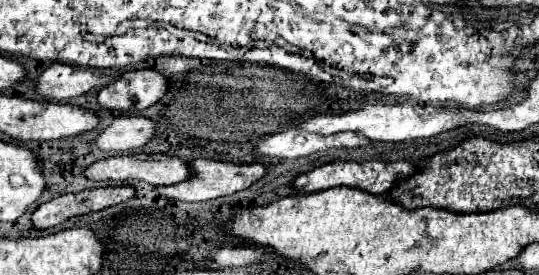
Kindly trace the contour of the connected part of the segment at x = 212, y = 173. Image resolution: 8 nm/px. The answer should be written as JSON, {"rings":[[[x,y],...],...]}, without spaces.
{"rings":[[[192,160],[196,164],[196,180],[186,180],[184,184],[174,184],[174,186],[160,186],[158,192],[166,198],[172,200],[182,200],[182,202],[206,202],[212,198],[220,196],[230,196],[234,192],[250,188],[254,182],[262,180],[268,170],[260,162],[252,164],[232,164],[232,162],[216,162],[216,160]]]}

